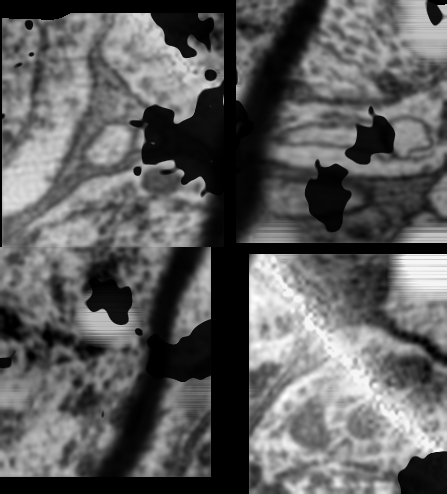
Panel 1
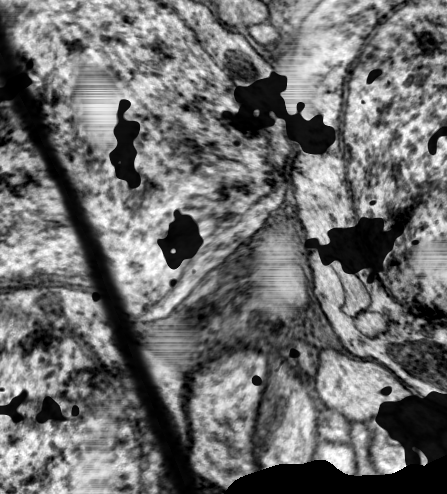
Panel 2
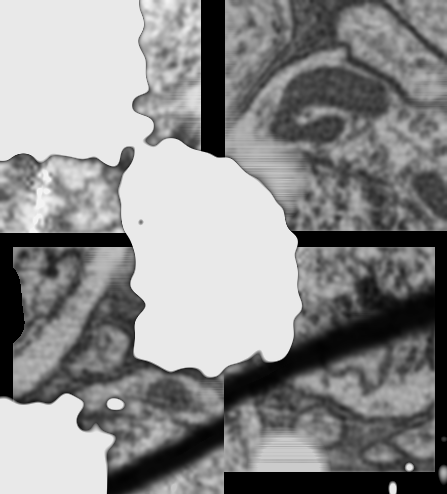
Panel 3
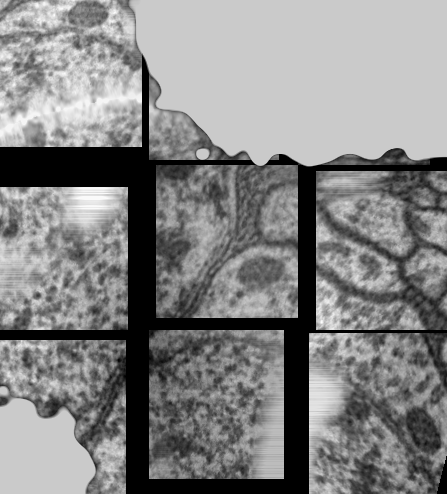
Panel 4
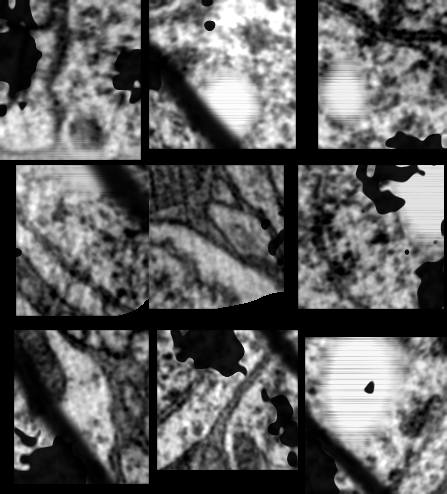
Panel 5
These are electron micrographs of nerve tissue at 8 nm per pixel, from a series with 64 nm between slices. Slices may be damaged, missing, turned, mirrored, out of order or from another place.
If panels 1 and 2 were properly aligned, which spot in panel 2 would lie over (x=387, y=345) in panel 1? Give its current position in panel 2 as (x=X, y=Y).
(x=175, y=414)

